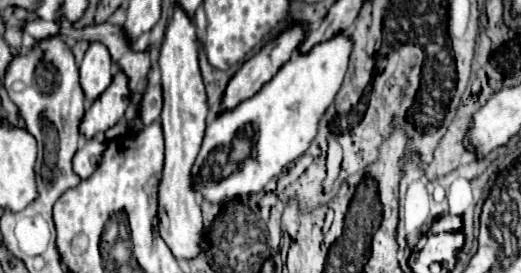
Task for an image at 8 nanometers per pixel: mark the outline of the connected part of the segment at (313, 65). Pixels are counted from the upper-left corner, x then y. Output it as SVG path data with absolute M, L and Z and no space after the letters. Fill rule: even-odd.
M346 33L318 43L308 53L294 53L260 93L206 125L204 143L192 169L194 189L210 203L222 203L226 197L252 195L264 189L272 177L282 173L288 163L310 147L318 133L320 119L342 87L350 53L352 37ZM236 139L240 141L236 143ZM216 149L222 149L226 157L210 161Z

